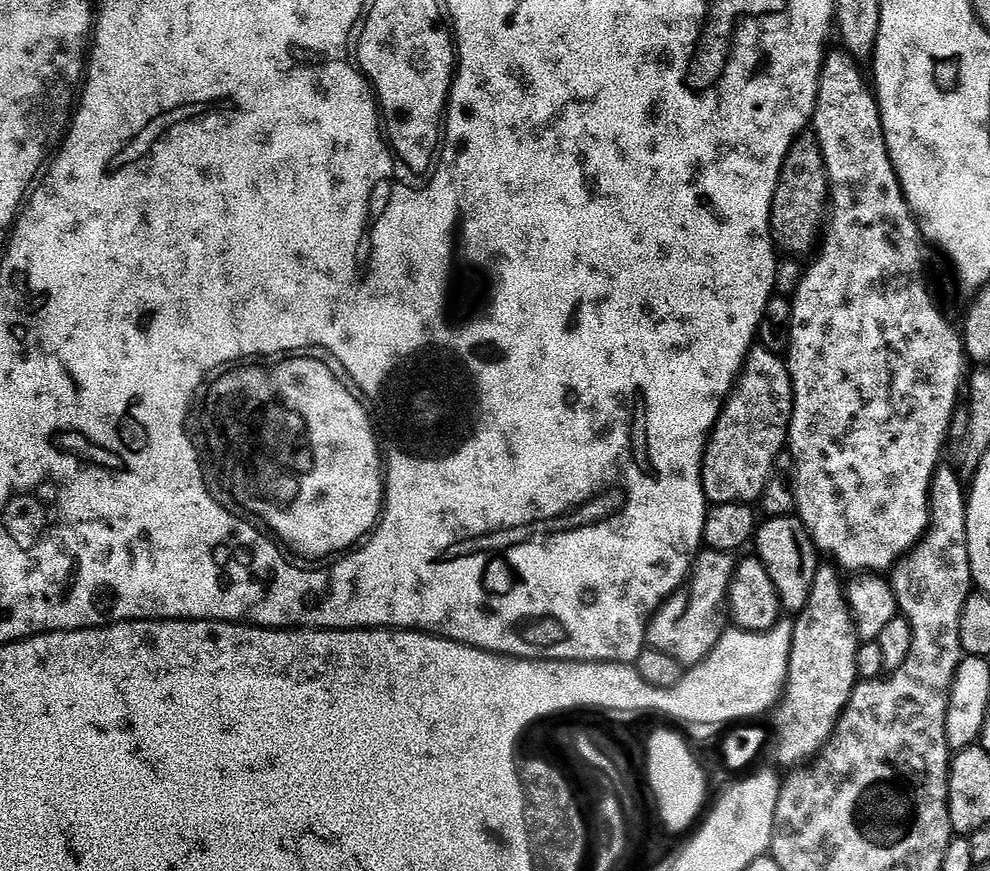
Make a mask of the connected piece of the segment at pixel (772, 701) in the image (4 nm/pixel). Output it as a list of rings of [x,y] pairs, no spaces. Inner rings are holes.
[[[781,618],[770,630],[765,632],[745,632],[743,628],[735,626],[721,631],[720,640],[714,650],[700,664],[691,665],[696,671],[696,718],[688,720],[717,720],[719,716],[733,716],[734,714],[748,714],[758,718],[763,712],[771,713],[779,705],[784,694],[784,683],[788,681],[788,659],[792,649],[793,621]]]

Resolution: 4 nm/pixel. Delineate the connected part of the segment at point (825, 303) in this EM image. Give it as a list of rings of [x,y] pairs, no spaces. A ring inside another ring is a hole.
[[[829,51],[824,57],[824,68],[820,71],[820,85],[816,109],[810,121],[820,143],[820,153],[828,171],[828,198],[826,205],[826,223],[822,228],[822,239],[818,251],[811,257],[812,265],[804,268],[798,290],[791,297],[792,333],[786,353],[788,373],[792,376],[792,421],[788,423],[787,451],[792,451],[792,464],[796,467],[794,491],[796,493],[795,511],[798,519],[804,523],[808,536],[815,544],[817,553],[829,556],[837,569],[848,574],[861,572],[887,573],[919,544],[928,529],[930,509],[928,496],[932,493],[932,475],[941,463],[940,451],[944,448],[944,435],[952,424],[952,415],[956,412],[956,399],[961,399],[962,385],[966,380],[966,357],[964,342],[959,331],[948,325],[938,301],[932,297],[932,288],[928,285],[928,272],[924,269],[924,248],[916,220],[904,201],[900,183],[886,146],[882,130],[880,107],[876,104],[873,89],[864,81],[860,73],[861,65],[843,51]]]

